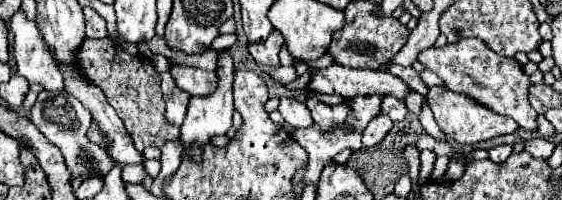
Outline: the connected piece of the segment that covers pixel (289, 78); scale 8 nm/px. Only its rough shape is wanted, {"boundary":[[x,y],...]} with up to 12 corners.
{"boundary":[[294,65],[276,67],[268,77],[280,85],[294,81]]}

